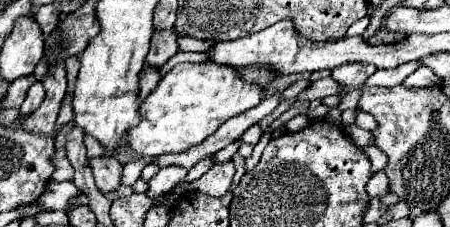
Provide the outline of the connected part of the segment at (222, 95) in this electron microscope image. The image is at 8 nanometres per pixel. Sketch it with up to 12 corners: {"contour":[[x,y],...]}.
{"contour":[[180,63],[140,103],[140,157],[200,145],[262,87]]}

